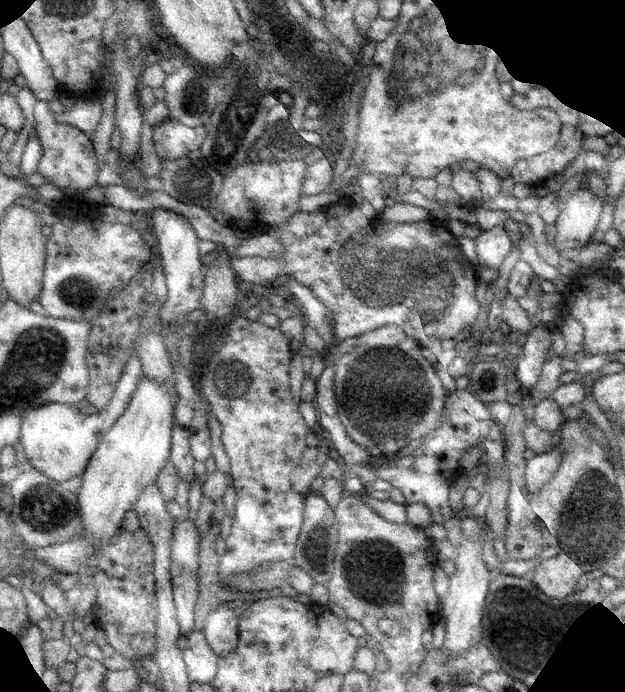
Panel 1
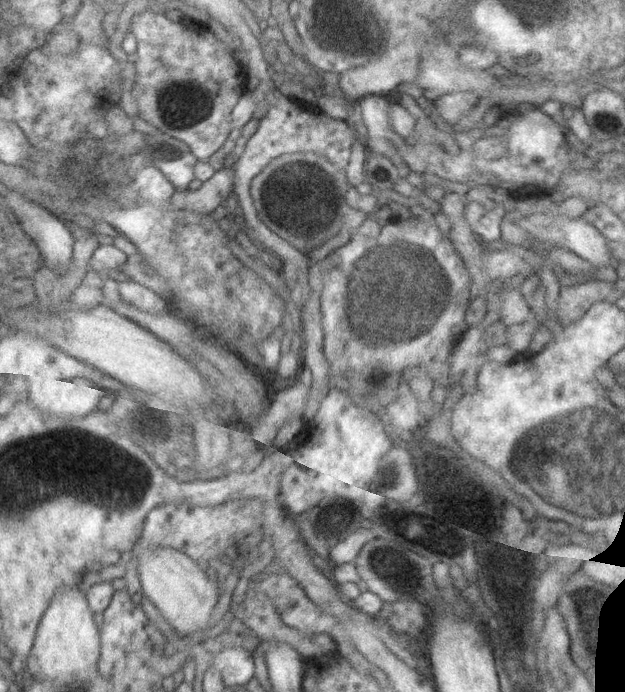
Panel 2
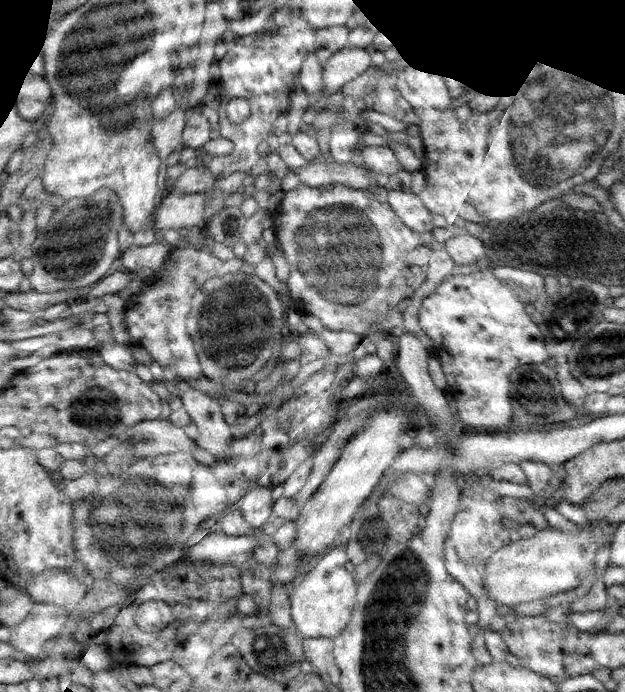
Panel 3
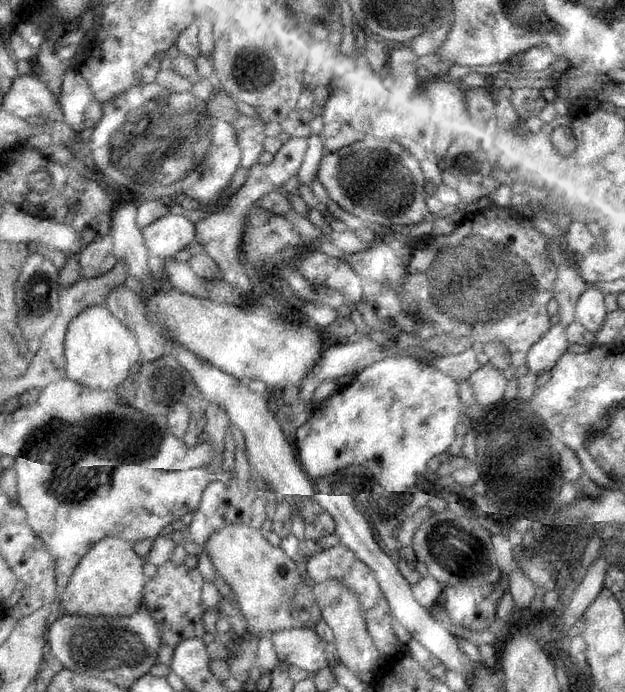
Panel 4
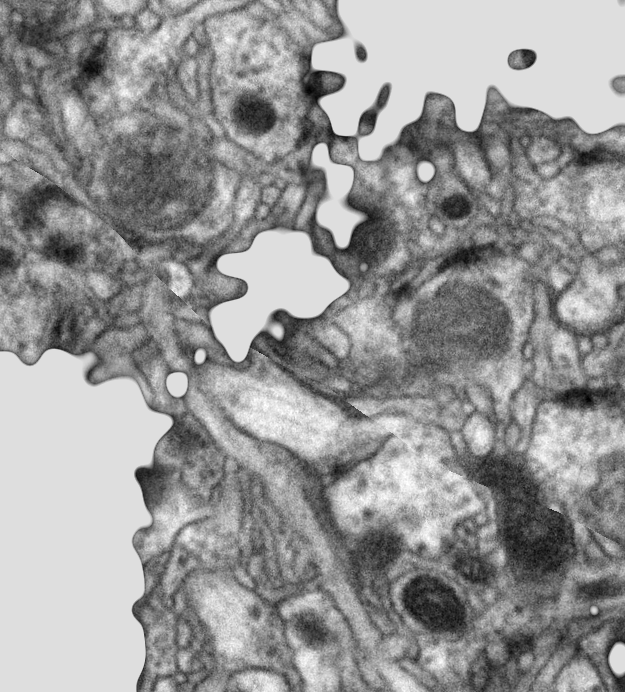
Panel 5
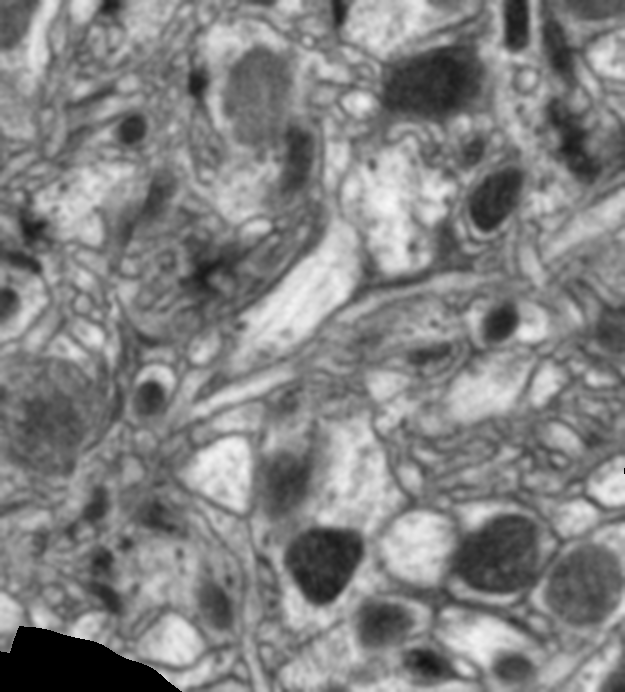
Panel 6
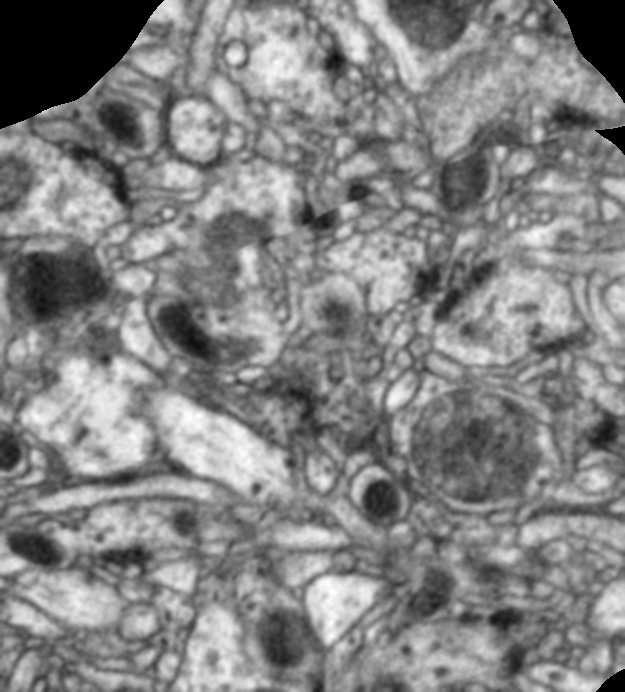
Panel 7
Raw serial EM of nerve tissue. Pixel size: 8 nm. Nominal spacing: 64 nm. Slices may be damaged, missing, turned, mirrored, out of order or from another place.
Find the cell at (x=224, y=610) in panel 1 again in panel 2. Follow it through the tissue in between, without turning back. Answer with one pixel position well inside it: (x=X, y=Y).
(x=13, y=146)

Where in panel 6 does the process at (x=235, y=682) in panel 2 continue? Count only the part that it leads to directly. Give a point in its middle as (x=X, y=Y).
(x=551, y=376)

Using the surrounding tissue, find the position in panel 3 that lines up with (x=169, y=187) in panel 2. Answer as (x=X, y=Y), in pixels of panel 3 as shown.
(x=183, y=455)

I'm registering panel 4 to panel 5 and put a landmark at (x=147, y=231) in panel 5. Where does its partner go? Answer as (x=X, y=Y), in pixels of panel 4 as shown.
(x=145, y=191)

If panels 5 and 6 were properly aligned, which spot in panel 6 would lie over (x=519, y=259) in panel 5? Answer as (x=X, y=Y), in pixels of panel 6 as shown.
(x=210, y=28)

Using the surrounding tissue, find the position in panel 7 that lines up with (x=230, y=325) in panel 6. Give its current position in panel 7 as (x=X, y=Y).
(x=297, y=458)

